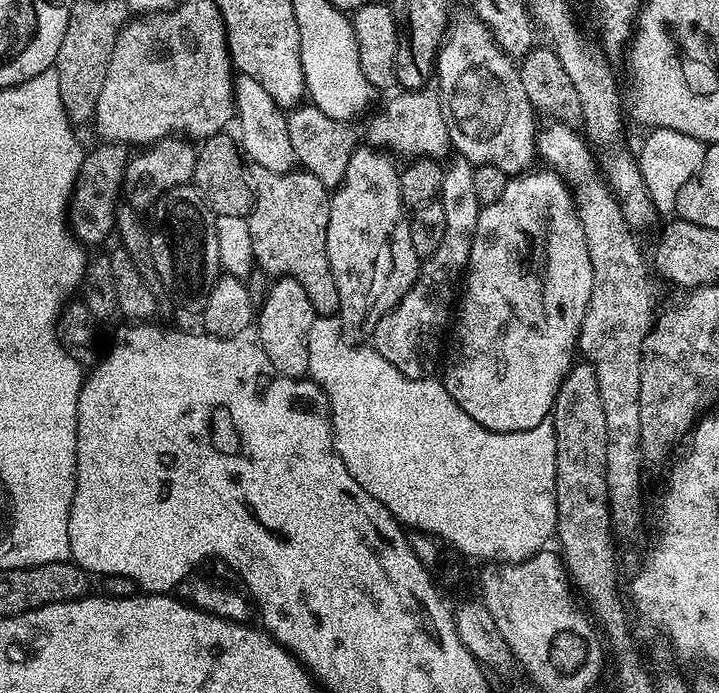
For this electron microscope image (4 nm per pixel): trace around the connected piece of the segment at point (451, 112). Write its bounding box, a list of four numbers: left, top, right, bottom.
[434,11,538,174]

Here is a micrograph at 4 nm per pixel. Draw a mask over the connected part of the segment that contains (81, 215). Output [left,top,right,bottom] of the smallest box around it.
[70,143,129,246]

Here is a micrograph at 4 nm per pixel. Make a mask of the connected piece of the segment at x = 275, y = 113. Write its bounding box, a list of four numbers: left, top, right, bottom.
[234,74,297,172]

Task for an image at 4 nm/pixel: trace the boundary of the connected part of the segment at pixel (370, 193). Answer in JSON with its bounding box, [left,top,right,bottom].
[326,146,422,334]

